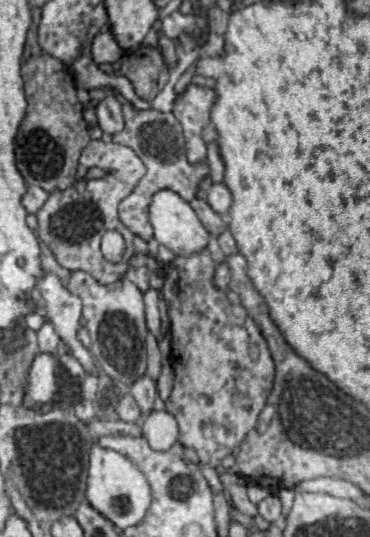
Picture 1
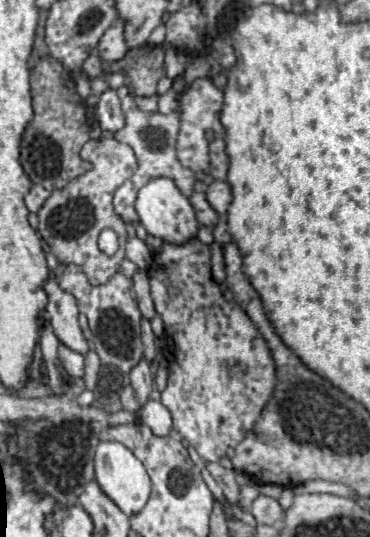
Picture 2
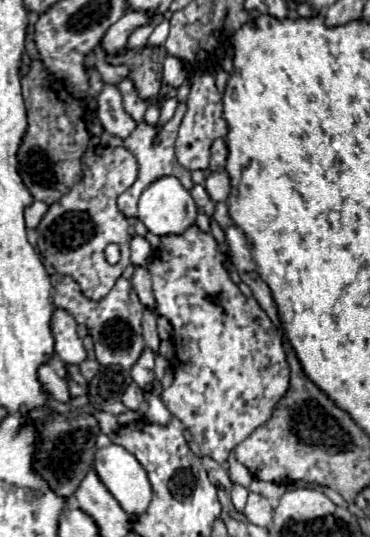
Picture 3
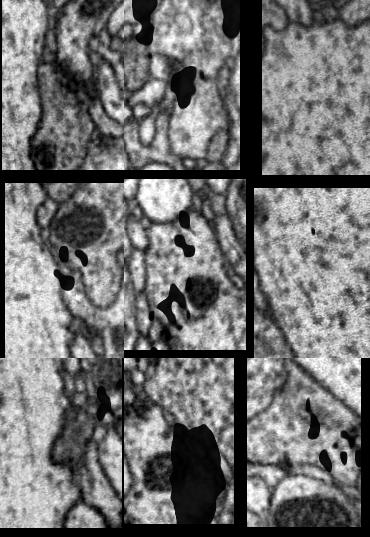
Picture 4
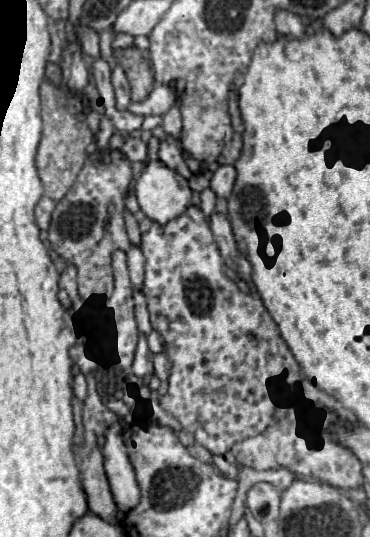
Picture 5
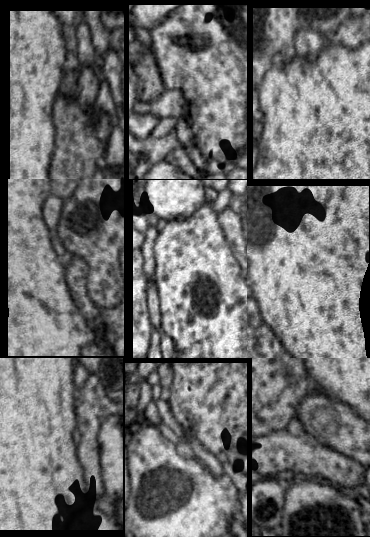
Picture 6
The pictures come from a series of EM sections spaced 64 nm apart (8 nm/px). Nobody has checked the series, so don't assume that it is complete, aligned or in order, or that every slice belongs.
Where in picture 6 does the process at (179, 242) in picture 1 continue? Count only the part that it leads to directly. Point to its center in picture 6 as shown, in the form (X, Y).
(174, 194)

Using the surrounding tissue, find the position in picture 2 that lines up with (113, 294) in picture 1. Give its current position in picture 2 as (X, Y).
(107, 288)

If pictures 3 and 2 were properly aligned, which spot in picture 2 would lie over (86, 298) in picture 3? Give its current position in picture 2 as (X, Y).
(87, 287)

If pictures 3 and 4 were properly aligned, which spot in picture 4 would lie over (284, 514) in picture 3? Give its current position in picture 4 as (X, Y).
(283, 501)

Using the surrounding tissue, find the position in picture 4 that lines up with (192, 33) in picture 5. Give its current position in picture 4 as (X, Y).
(185, 24)

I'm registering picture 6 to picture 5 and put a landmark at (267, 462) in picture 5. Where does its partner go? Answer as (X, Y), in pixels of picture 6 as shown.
(270, 465)

